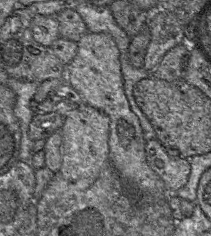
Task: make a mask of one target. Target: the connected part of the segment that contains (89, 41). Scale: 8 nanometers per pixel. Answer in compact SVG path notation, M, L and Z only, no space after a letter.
M87 32L86 34L84 34L81 39L77 42L77 46L78 46L78 49L77 49L77 53L75 55L75 57L73 58L73 60L68 64L68 65L65 65L66 66L66 78L65 78L65 81L67 81L83 98L83 100L85 101L86 104L98 109L99 111L103 112L104 114L106 114L109 118L110 118L110 133L109 133L109 155L110 155L110 162L112 164L112 166L114 167L114 169L117 171L117 173L119 174L119 176L121 177L121 179L124 181L124 183L126 184L126 186L134 193L134 195L137 197L138 199L138 202L139 203L155 203L155 202L159 202L161 200L168 200L168 196L169 194L174 194L174 193L169 193L166 186L165 186L165 183L163 182L163 180L150 168L150 166L148 165L147 163L147 160L146 160L146 152L145 152L145 146L146 146L146 139L144 138L144 134L143 134L143 130L142 130L142 127L140 125L140 121L137 117L137 115L131 110L131 107L130 107L130 104L129 104L129 101L126 97L126 94L125 94L125 91L124 91L124 81L123 81L123 75L122 75L122 71L121 71L121 63L120 63L120 51L114 41L114 39L107 33L92 33L92 32Z

